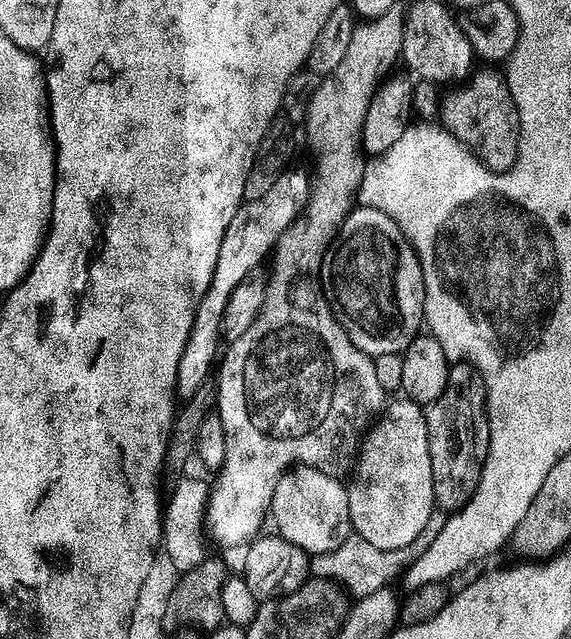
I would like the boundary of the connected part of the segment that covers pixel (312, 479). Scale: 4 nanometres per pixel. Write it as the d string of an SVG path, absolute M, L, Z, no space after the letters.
M297 465L280 478L278 485L274 485L270 515L271 518L276 518L276 523L280 526L278 528L280 538L298 545L298 549L308 552L309 556L328 554L338 549L354 531L347 486L337 476L327 475L313 467Z

